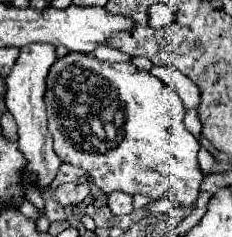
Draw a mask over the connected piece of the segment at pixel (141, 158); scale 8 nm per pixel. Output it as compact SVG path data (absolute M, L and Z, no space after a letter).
M69 53L57 59L49 71L45 105L55 153L63 163L81 167L101 191L107 195L125 191L151 199L167 197L175 199L181 207L195 207L203 181L203 171L197 161L201 143L183 125L183 101L161 79L147 71L137 71L131 63L109 63L85 53Z

